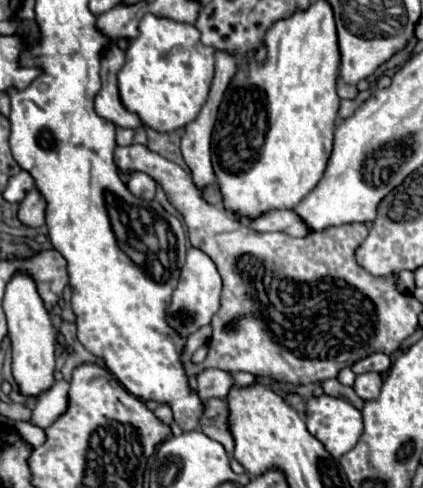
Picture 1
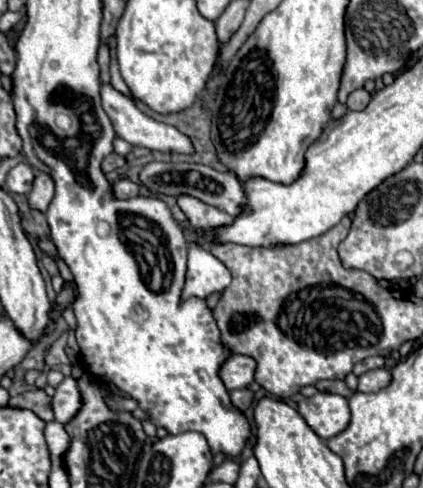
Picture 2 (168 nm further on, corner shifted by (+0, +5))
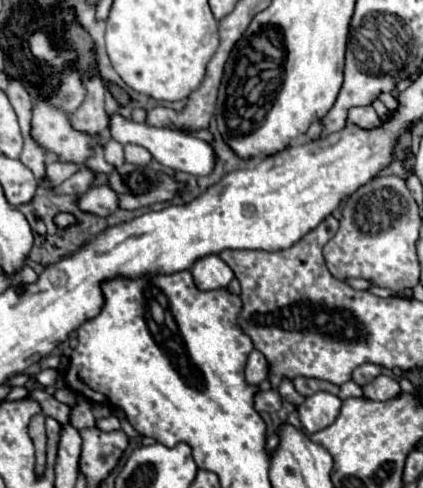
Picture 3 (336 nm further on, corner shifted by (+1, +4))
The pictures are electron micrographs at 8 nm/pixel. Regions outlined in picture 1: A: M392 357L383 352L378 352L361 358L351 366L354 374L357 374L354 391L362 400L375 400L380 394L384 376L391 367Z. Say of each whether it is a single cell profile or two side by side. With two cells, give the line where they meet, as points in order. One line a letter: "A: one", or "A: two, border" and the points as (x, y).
A: two, border (357, 375), (366, 371), (378, 371), (383, 376)

